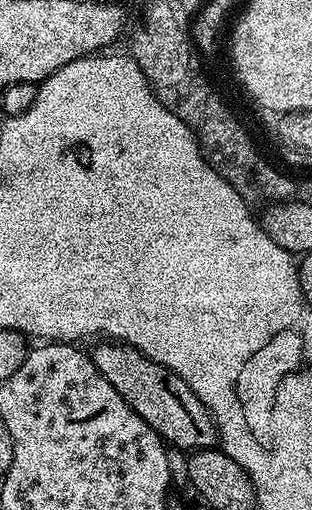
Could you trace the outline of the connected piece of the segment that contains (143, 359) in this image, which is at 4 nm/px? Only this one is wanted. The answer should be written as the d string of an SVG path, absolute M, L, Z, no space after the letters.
M100 341L93 347L96 348L91 348L90 354L98 373L102 373L102 377L106 377L118 393L122 393L122 401L126 401L126 405L130 405L130 409L134 409L134 413L138 413L138 417L142 417L142 421L146 421L146 425L150 425L150 429L154 429L165 444L173 448L176 446L183 453L217 446L216 422L212 420L206 405L198 401L194 389L190 389L178 373L166 370L126 343Z

